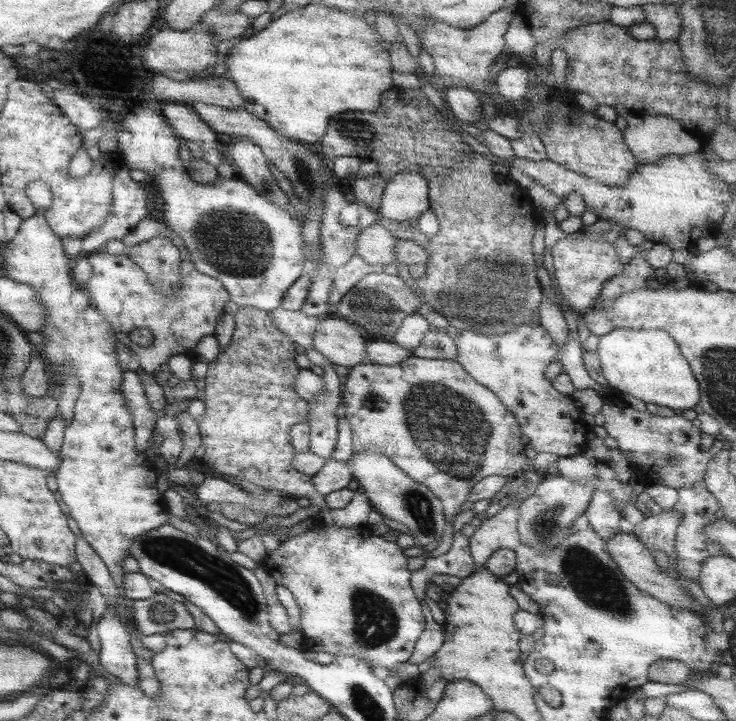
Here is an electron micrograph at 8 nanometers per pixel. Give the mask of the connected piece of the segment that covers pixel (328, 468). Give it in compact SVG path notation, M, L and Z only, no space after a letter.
M332 458L328 459L326 464L311 476L314 488L324 497L346 488L352 479L352 471L347 462L336 461Z

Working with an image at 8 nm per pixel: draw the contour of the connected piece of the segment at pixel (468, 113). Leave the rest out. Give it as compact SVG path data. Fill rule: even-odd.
M466 88L444 89L446 108L454 114L458 122L475 124L480 121L482 97Z

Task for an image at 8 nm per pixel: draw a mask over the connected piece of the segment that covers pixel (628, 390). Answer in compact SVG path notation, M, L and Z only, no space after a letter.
M616 328L599 337L596 353L602 374L614 392L630 394L645 403L668 406L677 412L690 410L699 404L699 384L693 370L680 354L676 341L664 330Z

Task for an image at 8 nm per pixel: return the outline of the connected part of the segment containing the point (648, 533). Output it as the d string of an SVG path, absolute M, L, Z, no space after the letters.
M673 508L652 515L634 526L631 534L642 542L652 553L656 550L670 556L674 551L676 530L680 522L679 512Z

